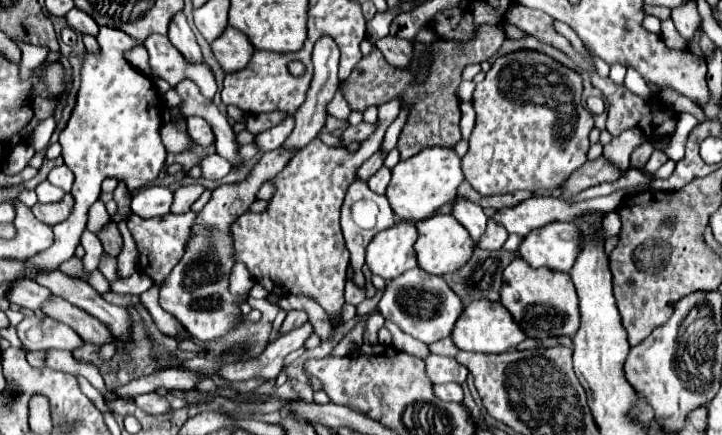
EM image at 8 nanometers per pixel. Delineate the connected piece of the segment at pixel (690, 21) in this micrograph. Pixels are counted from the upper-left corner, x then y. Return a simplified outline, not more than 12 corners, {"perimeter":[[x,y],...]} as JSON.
{"perimeter":[[695,1],[673,9],[671,19],[691,49],[701,25]]}

